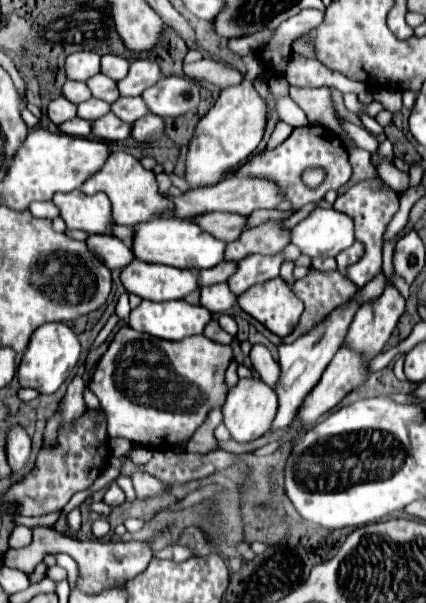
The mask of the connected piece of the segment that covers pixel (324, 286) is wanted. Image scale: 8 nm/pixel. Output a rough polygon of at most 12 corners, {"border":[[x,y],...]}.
{"border":[[337,270],[293,284],[305,312],[287,344],[357,292]]}

